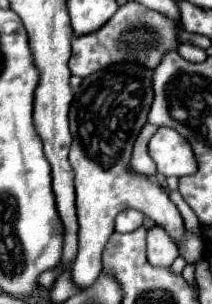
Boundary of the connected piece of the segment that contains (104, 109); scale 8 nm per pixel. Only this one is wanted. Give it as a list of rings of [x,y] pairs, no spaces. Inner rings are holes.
[[[116,62],[112,66],[114,68],[104,68],[104,70],[98,70],[98,72],[86,76],[82,80],[80,88],[76,90],[72,106],[70,106],[70,132],[72,132],[70,164],[76,174],[76,208],[78,208],[78,224],[80,224],[80,232],[78,232],[80,248],[78,248],[76,262],[72,266],[72,278],[80,288],[92,286],[96,282],[96,278],[100,276],[102,250],[104,250],[108,238],[115,231],[114,218],[122,210],[134,208],[138,212],[144,212],[156,224],[164,226],[176,242],[180,242],[180,238],[184,234],[182,216],[180,216],[178,208],[172,204],[172,200],[168,198],[168,192],[154,180],[154,176],[146,178],[144,174],[134,174],[134,170],[130,170],[132,144],[134,144],[138,132],[142,130],[142,126],[146,124],[148,110],[154,100],[154,92],[152,92],[154,72],[152,72],[152,68],[136,64],[136,62]]]

